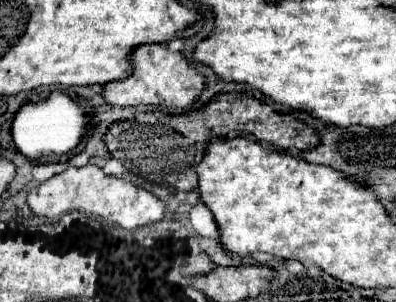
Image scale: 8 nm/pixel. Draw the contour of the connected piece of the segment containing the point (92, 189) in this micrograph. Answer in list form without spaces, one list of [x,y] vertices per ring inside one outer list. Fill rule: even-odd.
[[[87,164],[83,168],[69,166],[65,172],[55,174],[51,180],[39,184],[37,188],[33,188],[29,192],[27,204],[33,210],[33,214],[37,214],[37,216],[55,218],[55,216],[77,210],[77,212],[85,212],[89,216],[97,216],[97,218],[115,222],[125,230],[135,230],[145,224],[161,222],[167,214],[167,204],[163,200],[159,200],[155,194],[147,192],[145,188],[135,186],[129,180],[109,176],[99,166],[93,166],[93,164]]]

